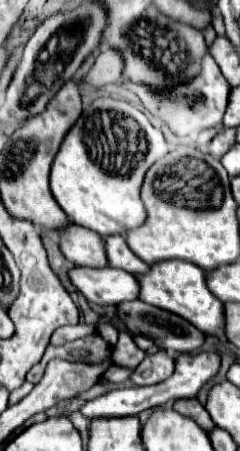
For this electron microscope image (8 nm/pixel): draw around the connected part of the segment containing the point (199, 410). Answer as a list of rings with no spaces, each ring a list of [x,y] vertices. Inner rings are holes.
[[[191,398],[191,400],[177,400],[173,410],[177,410],[179,414],[187,416],[187,418],[193,418],[205,432],[211,432],[215,428],[209,412],[199,404],[197,398]]]

